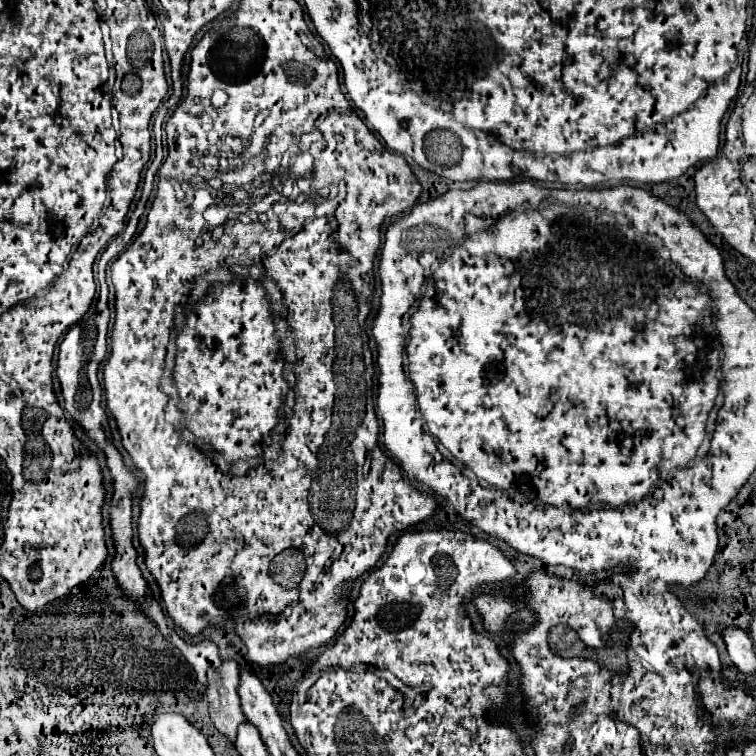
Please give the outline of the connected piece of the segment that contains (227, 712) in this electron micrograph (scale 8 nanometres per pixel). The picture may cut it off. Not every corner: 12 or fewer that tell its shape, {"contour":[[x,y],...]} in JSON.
{"contour":[[238,664],[210,672],[210,718],[228,740],[246,720],[240,708]]}

